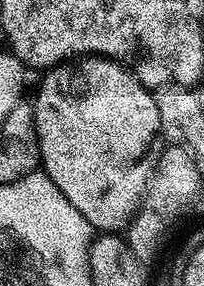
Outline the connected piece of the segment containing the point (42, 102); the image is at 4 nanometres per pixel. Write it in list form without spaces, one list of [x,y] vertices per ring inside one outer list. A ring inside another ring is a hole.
[[[78,56],[59,62],[41,78],[38,95],[32,101],[41,169],[95,231],[125,231],[142,203],[142,193],[164,149],[160,108],[156,108],[153,93],[121,62],[101,56]]]

